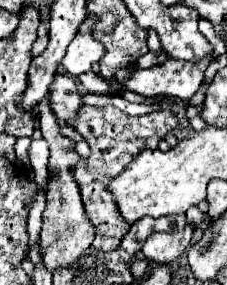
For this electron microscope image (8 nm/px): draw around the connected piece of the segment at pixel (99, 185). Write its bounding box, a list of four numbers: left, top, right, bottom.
[68,106,176,252]

